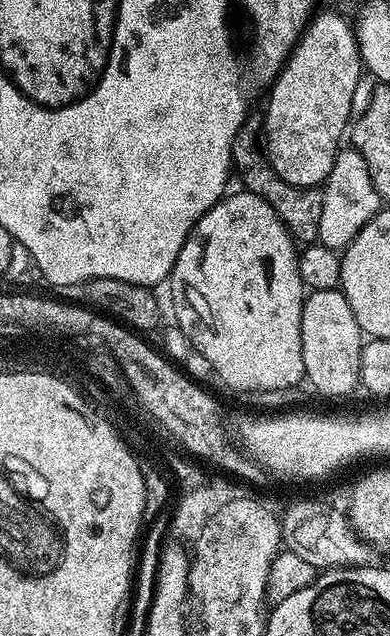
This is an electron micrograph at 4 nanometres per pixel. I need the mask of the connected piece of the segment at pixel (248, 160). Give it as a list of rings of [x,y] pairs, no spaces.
[[[254,117],[246,118],[244,125],[239,129],[239,133],[233,142],[233,165],[232,170],[242,179],[244,190],[255,193],[256,195],[264,195],[265,200],[275,209],[275,213],[284,222],[289,229],[290,235],[294,240],[301,241],[301,239],[309,239],[305,241],[313,241],[318,238],[319,233],[319,219],[321,211],[322,196],[316,190],[306,189],[303,187],[292,187],[287,181],[280,179],[275,172],[271,169],[268,159],[265,158],[265,152],[259,140],[263,135],[263,123],[260,118],[253,119]]]

